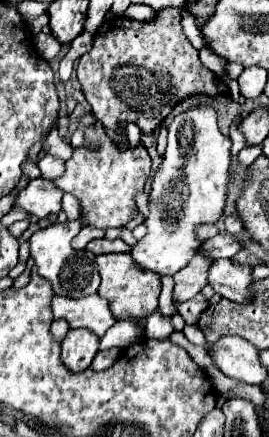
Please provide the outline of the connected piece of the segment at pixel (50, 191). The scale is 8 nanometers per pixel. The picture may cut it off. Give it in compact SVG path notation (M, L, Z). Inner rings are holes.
M32 179L26 189L22 189L16 197L16 205L26 209L30 215L38 219L46 219L48 215L56 215L62 209L62 191L46 179Z

